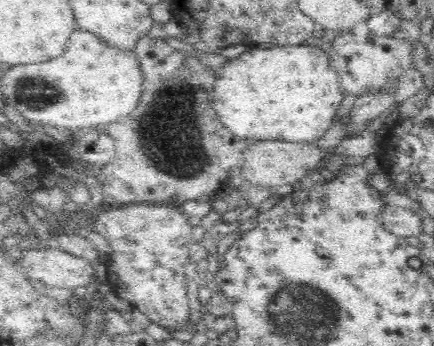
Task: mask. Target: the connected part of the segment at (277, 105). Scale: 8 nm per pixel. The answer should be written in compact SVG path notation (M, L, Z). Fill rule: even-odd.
M255 46L234 59L229 59L221 69L215 72L210 100L215 116L243 140L285 140L285 142L314 143L335 122L335 116L341 105L343 95L340 92L338 74L329 63L328 53L320 46Z

